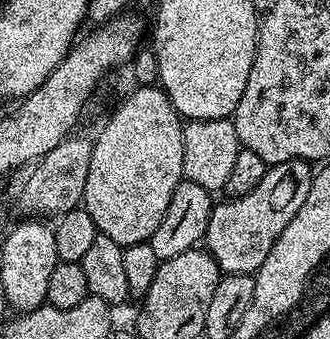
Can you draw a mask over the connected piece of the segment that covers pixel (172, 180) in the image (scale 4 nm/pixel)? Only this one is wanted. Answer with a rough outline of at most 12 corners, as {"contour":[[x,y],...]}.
{"contour":[[136,85],[94,139],[81,203],[151,241],[184,181],[184,119]]}

